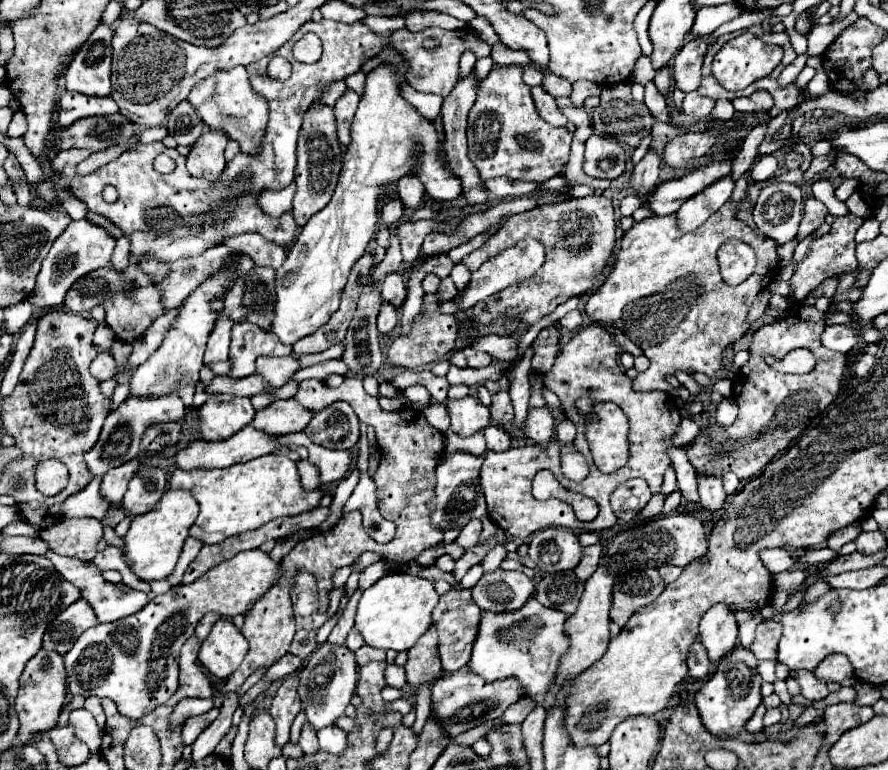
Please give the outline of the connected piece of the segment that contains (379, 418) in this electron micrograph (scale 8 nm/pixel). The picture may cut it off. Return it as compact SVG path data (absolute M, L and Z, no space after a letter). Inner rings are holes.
M345 377L343 385L337 389L329 389L315 379L303 381L295 399L301 405L307 405L309 409L325 409L335 401L347 401L357 413L359 421L374 426L377 443L383 453L379 469L373 475L377 493L379 493L379 511L384 519L397 525L395 539L387 545L377 545L373 549L381 555L381 559L407 565L413 559L417 559L421 551L425 551L427 547L439 545L443 541L443 531L437 529L433 523L429 523L431 509L427 507L427 501L433 497L435 469L445 451L443 433L431 427L421 411L413 411L413 409L383 411L377 397L371 397L365 393L359 377Z

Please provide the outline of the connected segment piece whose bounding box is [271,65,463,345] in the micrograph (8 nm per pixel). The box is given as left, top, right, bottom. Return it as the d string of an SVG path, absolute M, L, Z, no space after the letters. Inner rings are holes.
M381 65L375 71L367 75L365 83L365 95L361 97L355 121L351 125L351 145L347 147L343 155L343 169L341 177L337 183L337 189L327 203L325 209L321 209L317 215L311 217L311 221L301 229L299 239L293 243L293 247L287 253L285 263L277 269L277 305L275 305L275 315L271 321L271 331L281 339L285 345L293 345L305 335L315 333L319 327L323 327L329 317L333 315L335 309L339 309L339 299L341 291L347 283L351 267L361 259L365 253L369 241L375 237L377 231L377 207L379 207L379 195L385 191L389 185L397 183L403 175L409 175L411 171L411 157L413 157L413 147L421 143L423 155L419 157L421 165L417 171L417 177L423 181L427 193L435 201L453 201L461 195L463 187L461 181L443 167L439 159L439 135L435 131L435 125L427 119L423 119L403 97L401 97L401 87L397 83L397 69L393 65Z

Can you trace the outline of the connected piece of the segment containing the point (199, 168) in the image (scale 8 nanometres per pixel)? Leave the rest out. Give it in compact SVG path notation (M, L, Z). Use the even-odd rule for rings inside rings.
M207 129L199 141L193 145L187 157L187 169L193 177L203 177L207 181L217 181L225 169L225 145L227 135L223 131Z

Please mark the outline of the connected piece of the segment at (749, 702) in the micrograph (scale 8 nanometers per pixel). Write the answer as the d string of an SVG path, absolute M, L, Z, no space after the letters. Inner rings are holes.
M737 647L733 649L733 653L729 653L729 657L723 657L719 661L711 679L699 689L699 693L695 695L695 703L709 733L719 737L737 735L747 723L747 719L753 715L753 711L759 707L763 679L757 673L757 663L759 661L749 649Z

